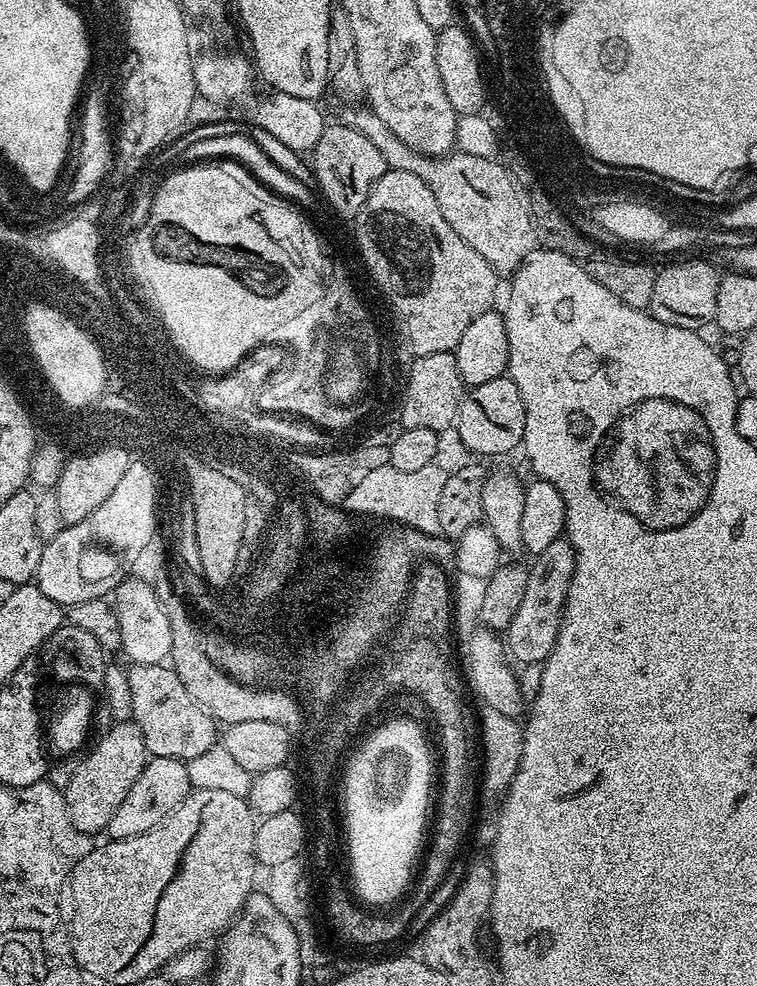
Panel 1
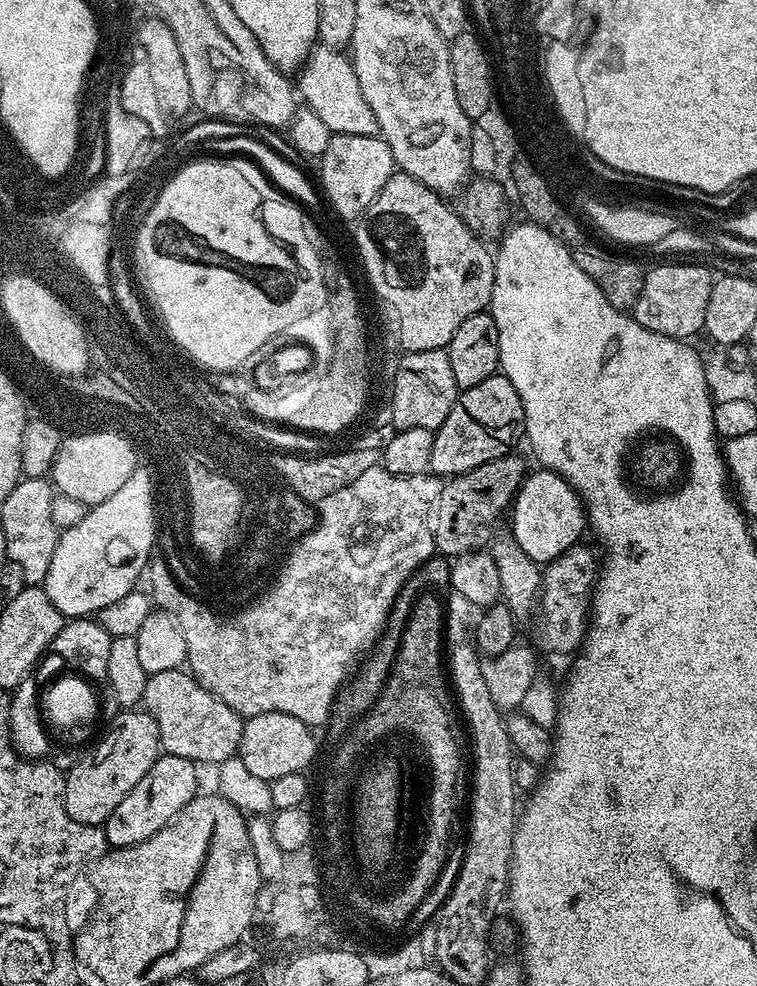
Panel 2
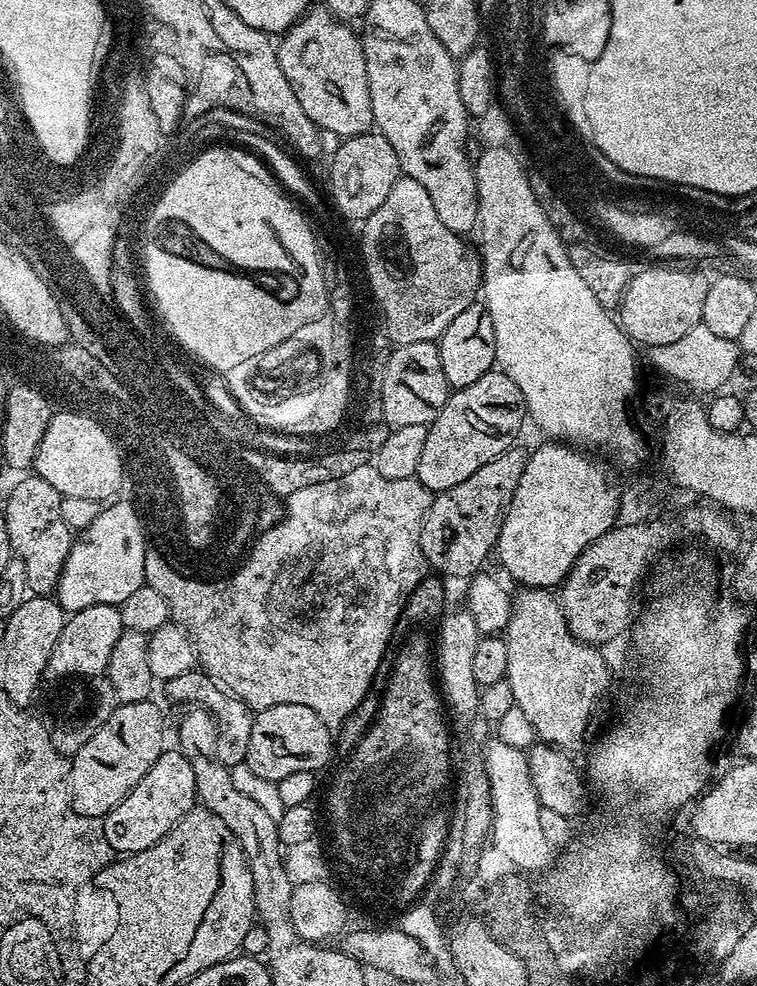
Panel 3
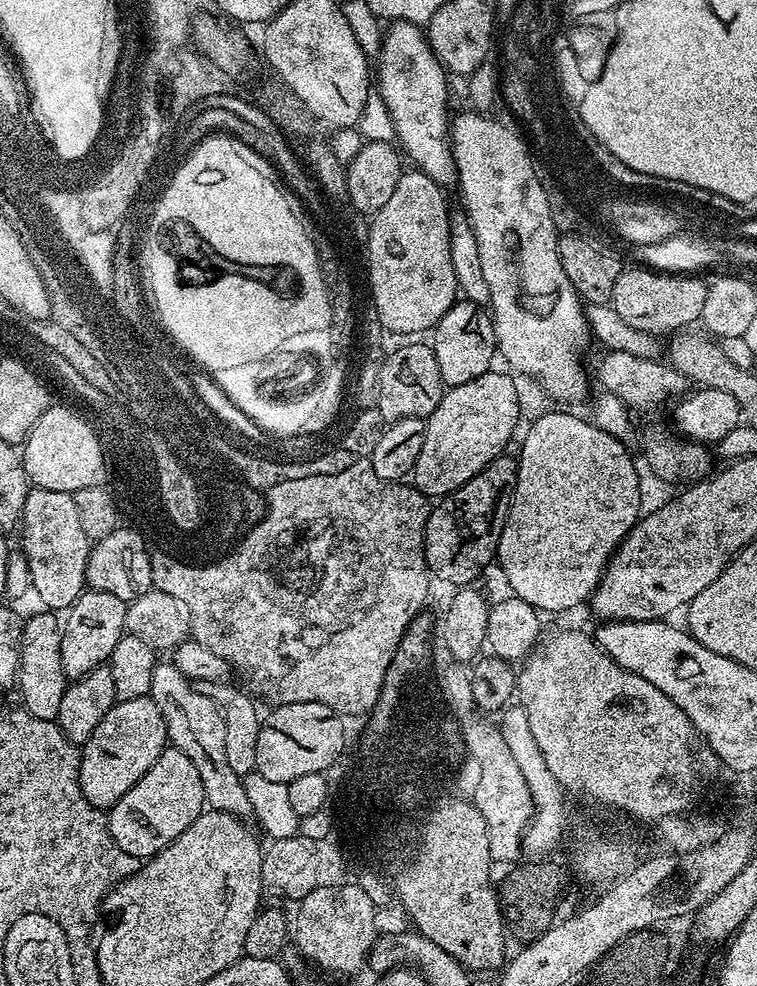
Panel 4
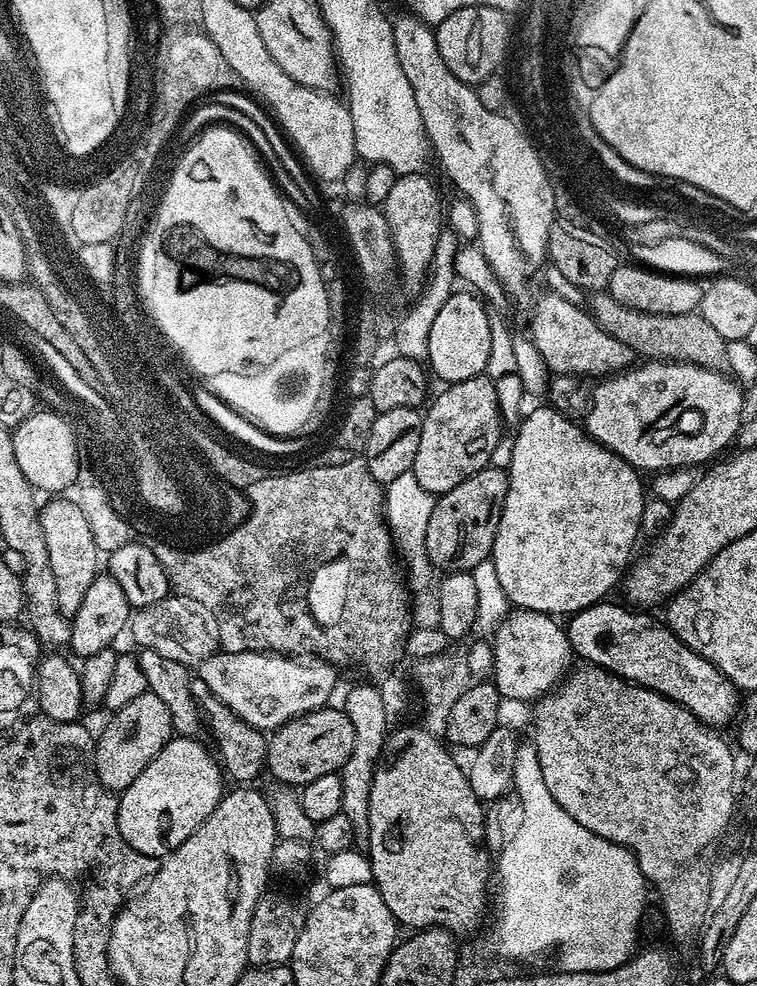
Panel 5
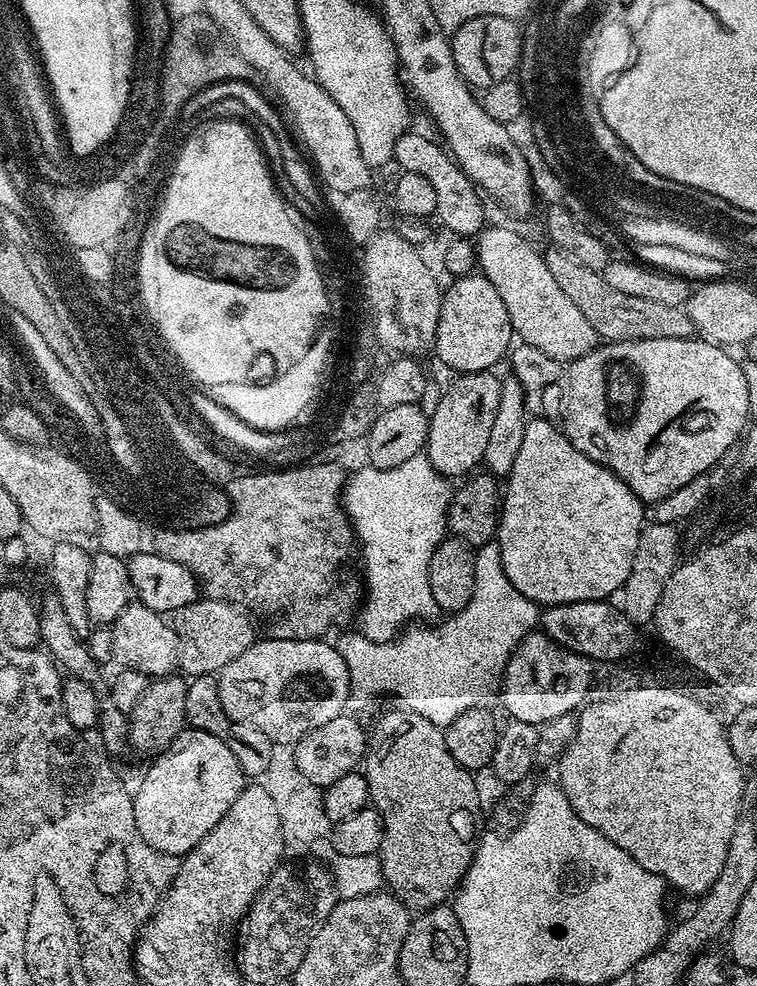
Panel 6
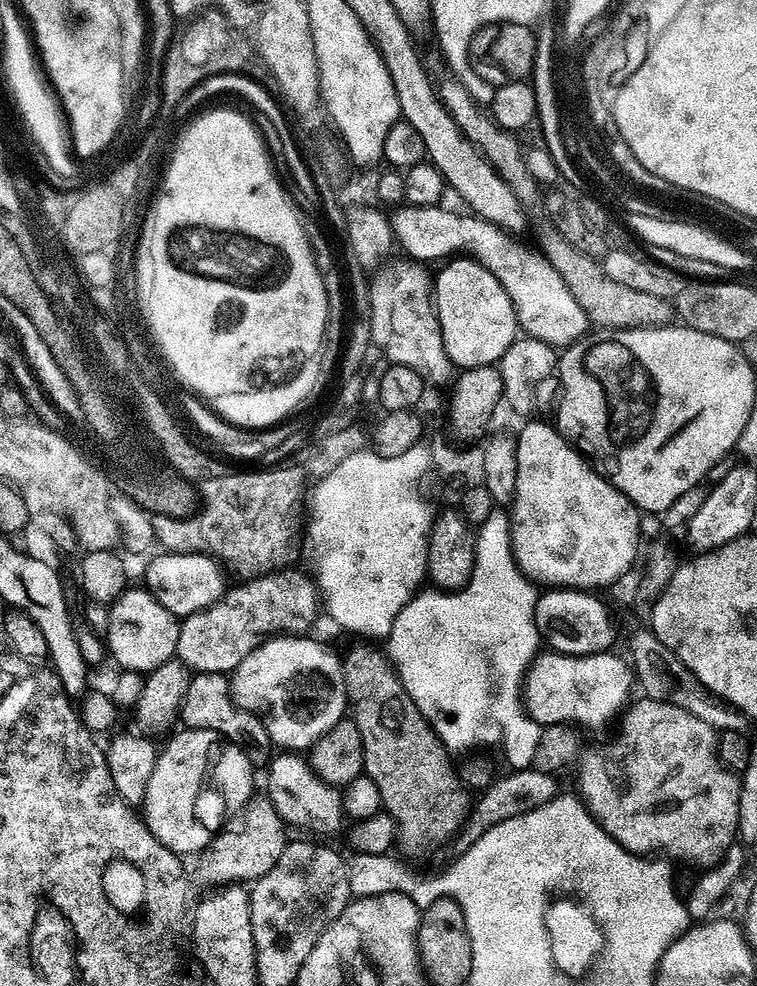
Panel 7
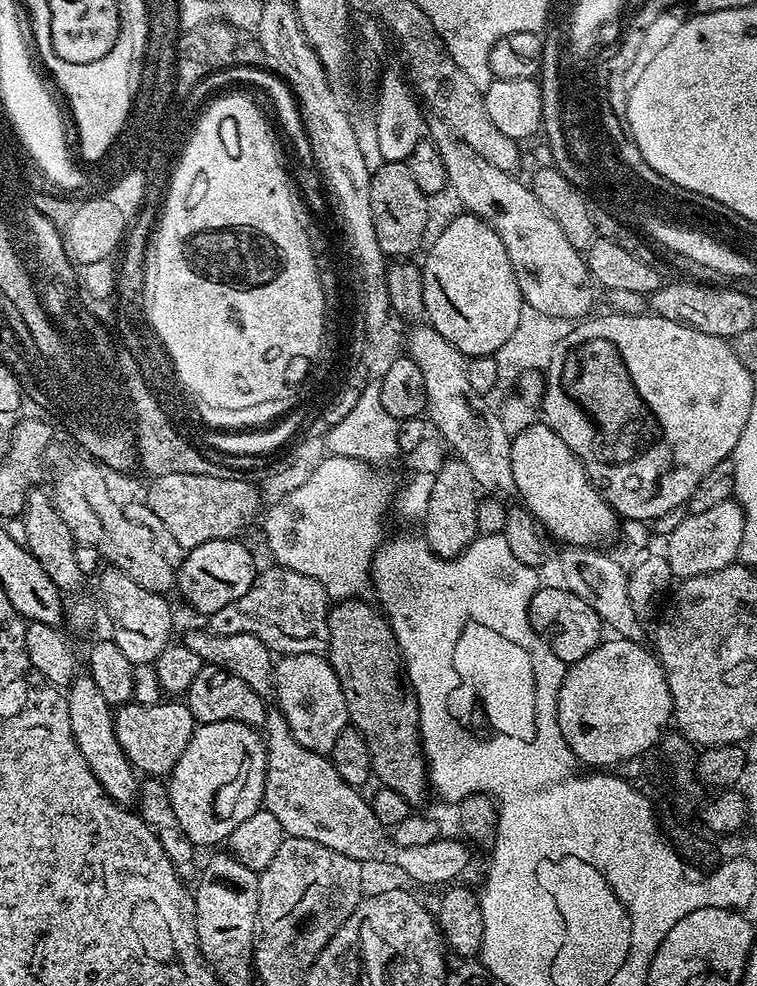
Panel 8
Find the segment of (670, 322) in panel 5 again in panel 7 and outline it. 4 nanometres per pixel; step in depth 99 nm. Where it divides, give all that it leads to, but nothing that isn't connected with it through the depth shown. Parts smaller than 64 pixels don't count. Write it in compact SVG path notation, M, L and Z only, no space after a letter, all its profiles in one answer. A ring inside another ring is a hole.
M535 220L532 222L532 230L538 240L537 247L546 253L548 264L554 266L554 270L558 270L558 274L562 278L562 282L566 282L570 294L574 294L574 302L578 302L578 306L582 306L589 321L597 329L663 328L669 323L668 315L671 317L674 312L673 305L669 301L657 298L654 294L633 290L631 286L622 286L619 282L614 282L614 278L610 278L604 273L603 263L597 257L587 256L574 250L574 246L570 246L570 242L566 242L566 238L562 238L562 234L558 234L558 230L554 230L550 221Z

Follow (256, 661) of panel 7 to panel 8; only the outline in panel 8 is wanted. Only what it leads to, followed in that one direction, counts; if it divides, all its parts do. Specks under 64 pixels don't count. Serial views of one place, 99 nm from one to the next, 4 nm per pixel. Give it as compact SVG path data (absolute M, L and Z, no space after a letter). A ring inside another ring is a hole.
M303 652L297 656L281 655L274 664L275 707L284 715L290 734L306 746L306 750L331 753L338 734L349 727L346 698L331 664L321 653Z

